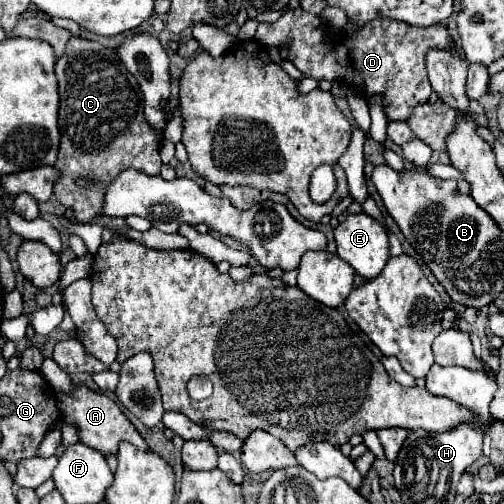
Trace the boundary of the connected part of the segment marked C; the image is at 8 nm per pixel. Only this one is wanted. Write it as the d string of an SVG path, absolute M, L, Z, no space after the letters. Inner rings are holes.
M70 37L64 55L56 61L56 77L60 85L60 151L56 161L56 171L60 177L54 185L54 197L74 209L76 221L86 223L94 221L96 217L102 217L102 203L104 193L110 181L114 181L122 171L136 169L144 171L148 175L160 175L160 147L162 147L162 135L148 125L144 117L144 105L142 105L142 93L136 77L126 71L122 61L116 57L114 49L102 47L96 41L88 41L84 37ZM76 179L86 179L88 183L80 187Z

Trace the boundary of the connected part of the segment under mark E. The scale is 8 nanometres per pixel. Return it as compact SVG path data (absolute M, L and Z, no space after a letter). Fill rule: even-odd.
M366 213L348 215L342 223L338 223L334 229L334 239L338 245L338 257L344 259L346 263L350 263L354 267L354 271L358 275L362 275L364 279L374 279L384 269L384 265L390 257L388 235L386 235L384 225Z

